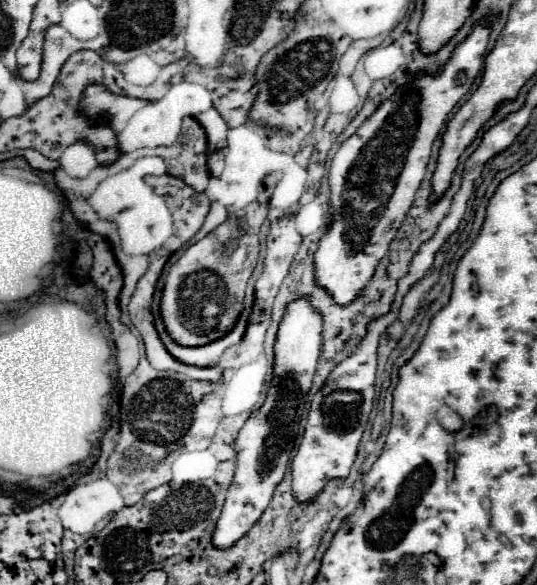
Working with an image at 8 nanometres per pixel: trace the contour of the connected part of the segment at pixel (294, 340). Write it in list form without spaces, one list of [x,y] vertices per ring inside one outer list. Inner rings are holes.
[[[298,296],[286,306],[286,312],[278,326],[274,344],[274,378],[272,378],[274,390],[268,390],[264,404],[250,414],[250,418],[246,420],[236,438],[238,464],[232,486],[224,502],[224,510],[218,518],[216,532],[212,538],[216,548],[230,548],[236,540],[240,540],[240,536],[244,536],[262,516],[262,512],[270,504],[274,488],[282,482],[294,448],[294,440],[298,436],[298,422],[302,416],[298,408],[302,406],[310,390],[312,376],[316,372],[320,358],[320,348],[322,348],[322,314],[310,304],[306,296]]]

